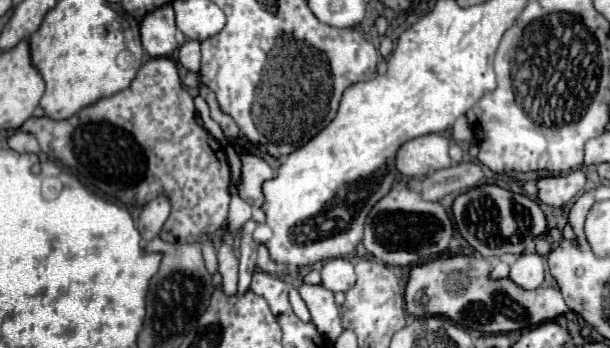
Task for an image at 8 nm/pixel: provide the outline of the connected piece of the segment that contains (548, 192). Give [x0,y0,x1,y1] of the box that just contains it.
[538,169,584,207]

